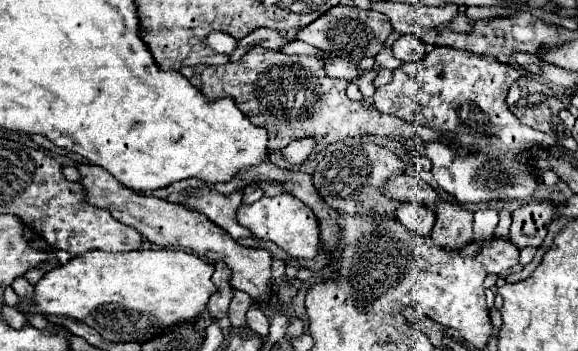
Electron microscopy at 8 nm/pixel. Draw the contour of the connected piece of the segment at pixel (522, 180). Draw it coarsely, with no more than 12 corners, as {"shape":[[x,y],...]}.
{"shape":[[454,48],[394,70],[374,108],[470,140],[430,144],[462,202],[530,200],[550,148],[506,104],[512,66]]}

